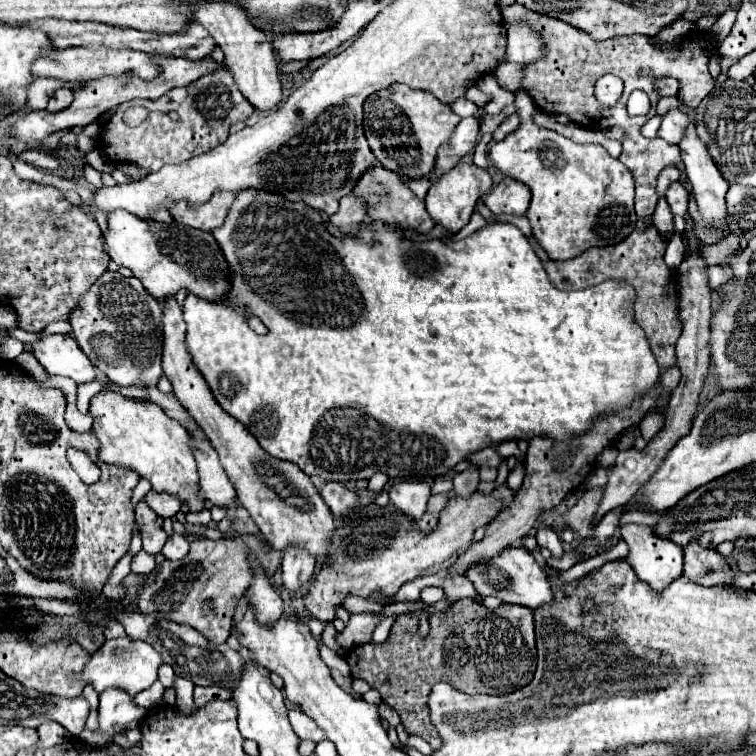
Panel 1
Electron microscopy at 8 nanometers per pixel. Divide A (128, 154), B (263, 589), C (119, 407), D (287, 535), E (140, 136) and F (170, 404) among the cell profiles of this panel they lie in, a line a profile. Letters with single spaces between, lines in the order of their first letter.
A E
B
C
D
F

